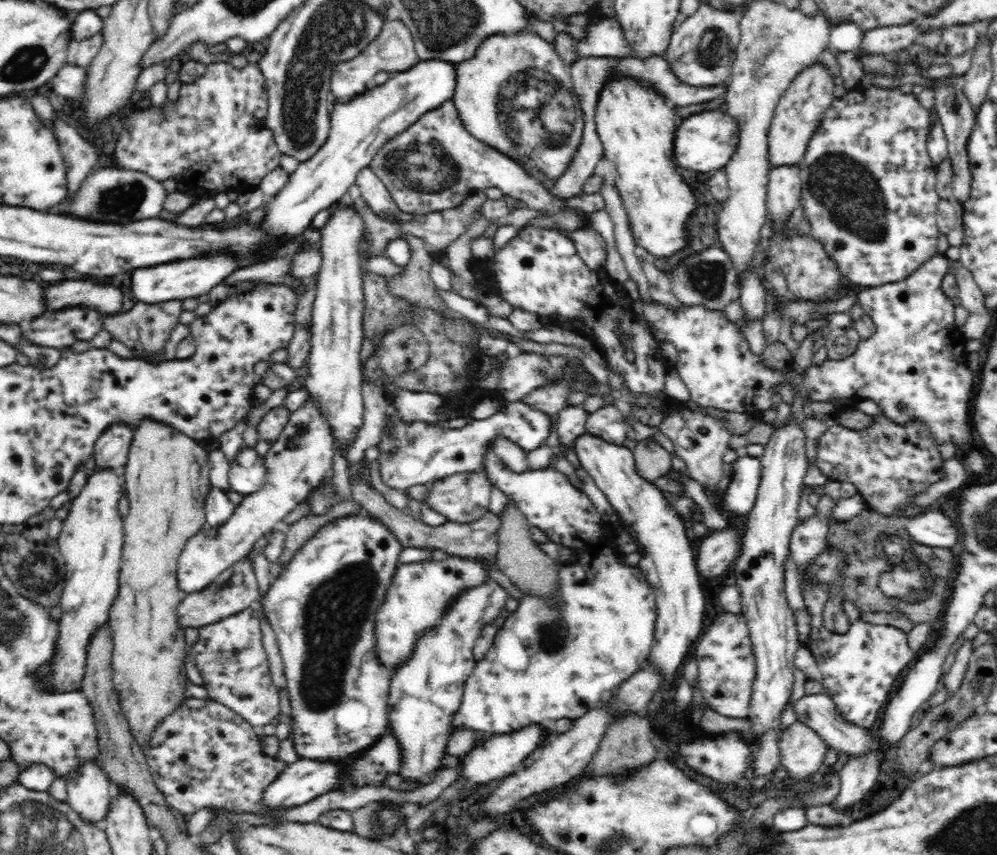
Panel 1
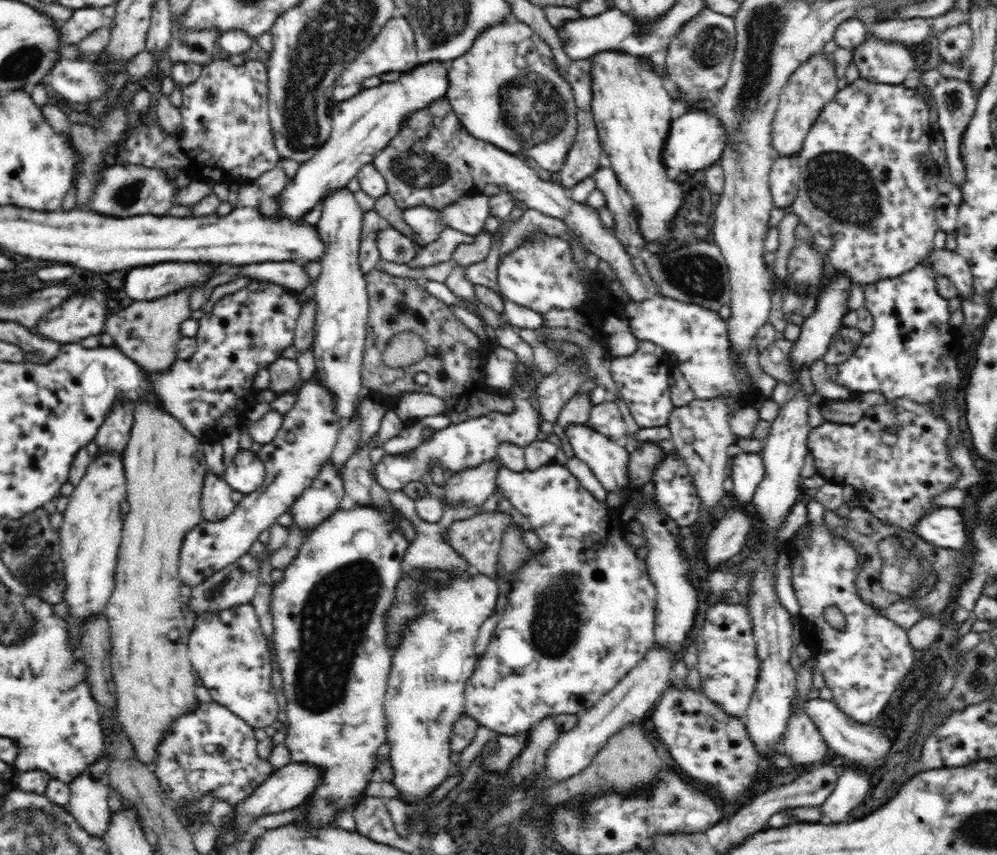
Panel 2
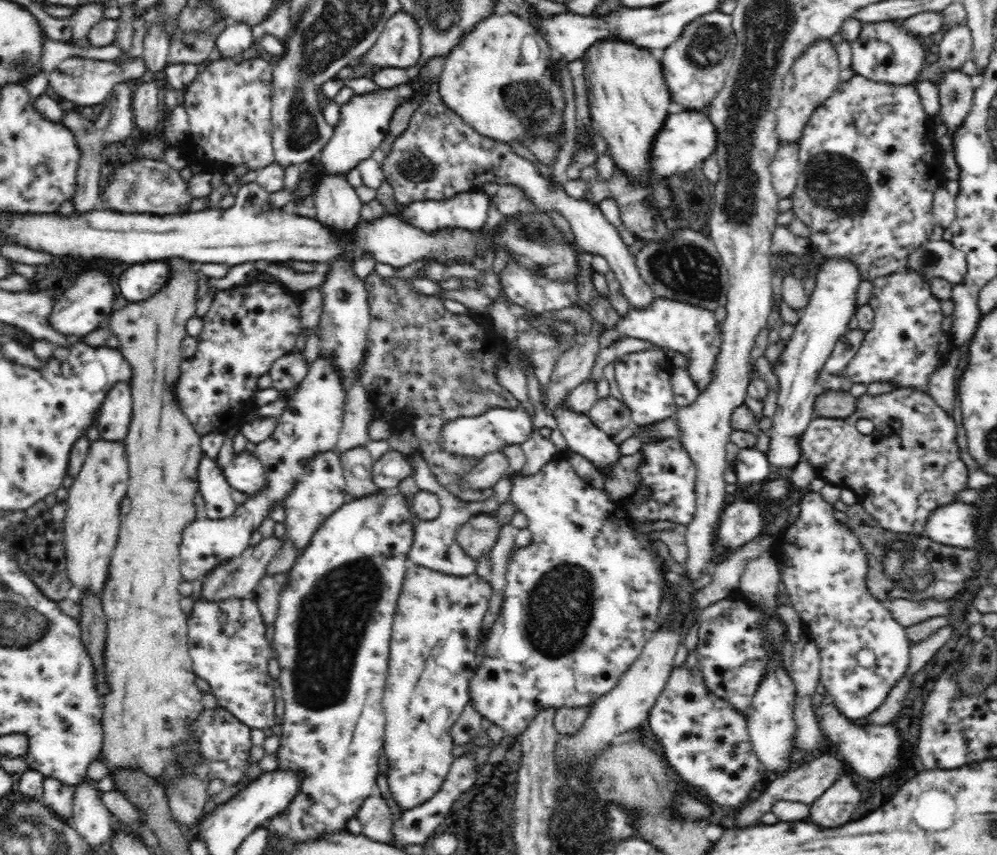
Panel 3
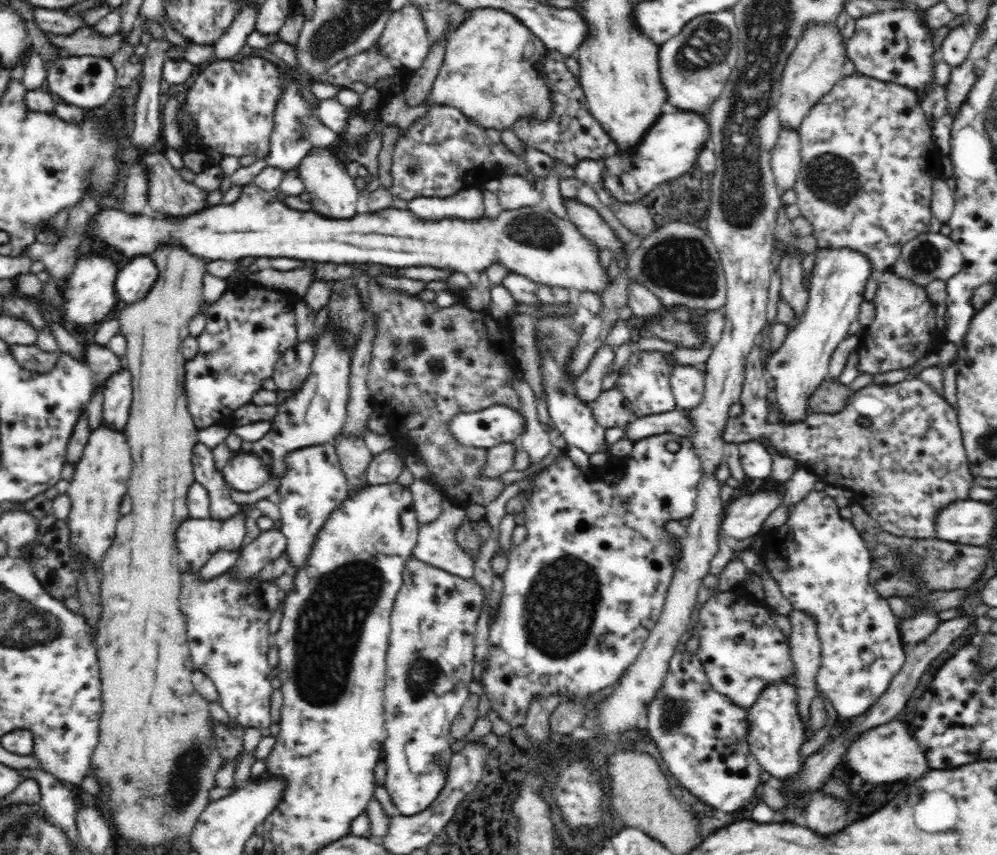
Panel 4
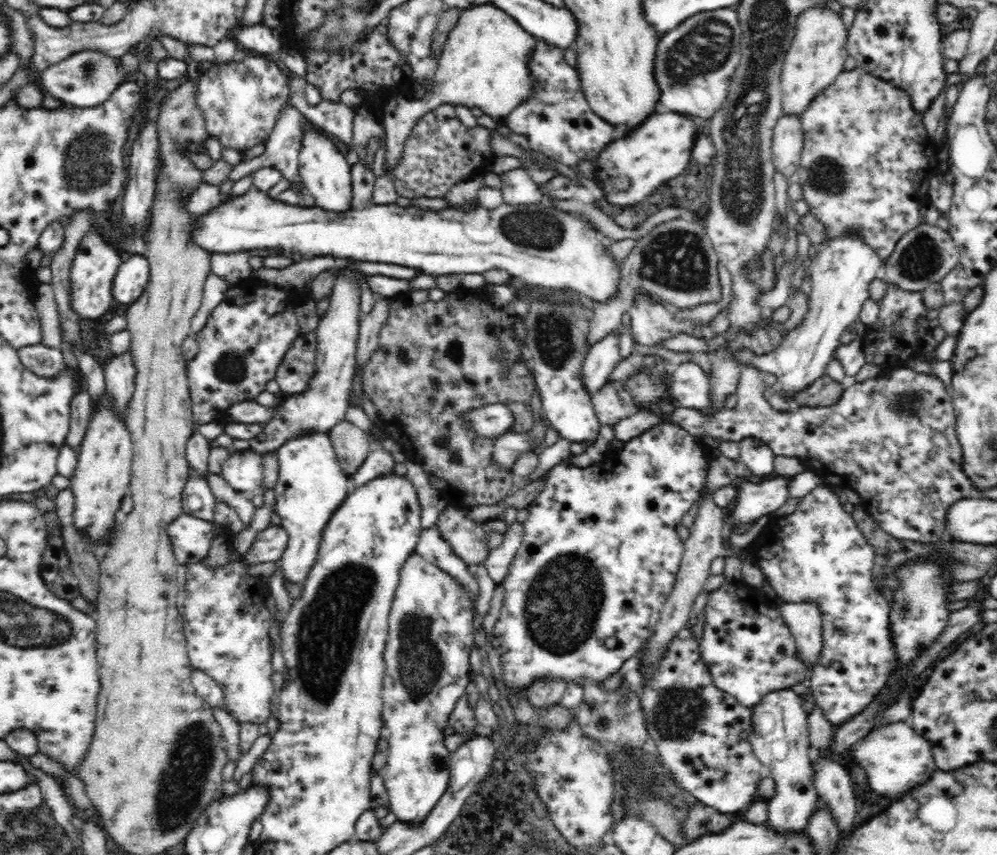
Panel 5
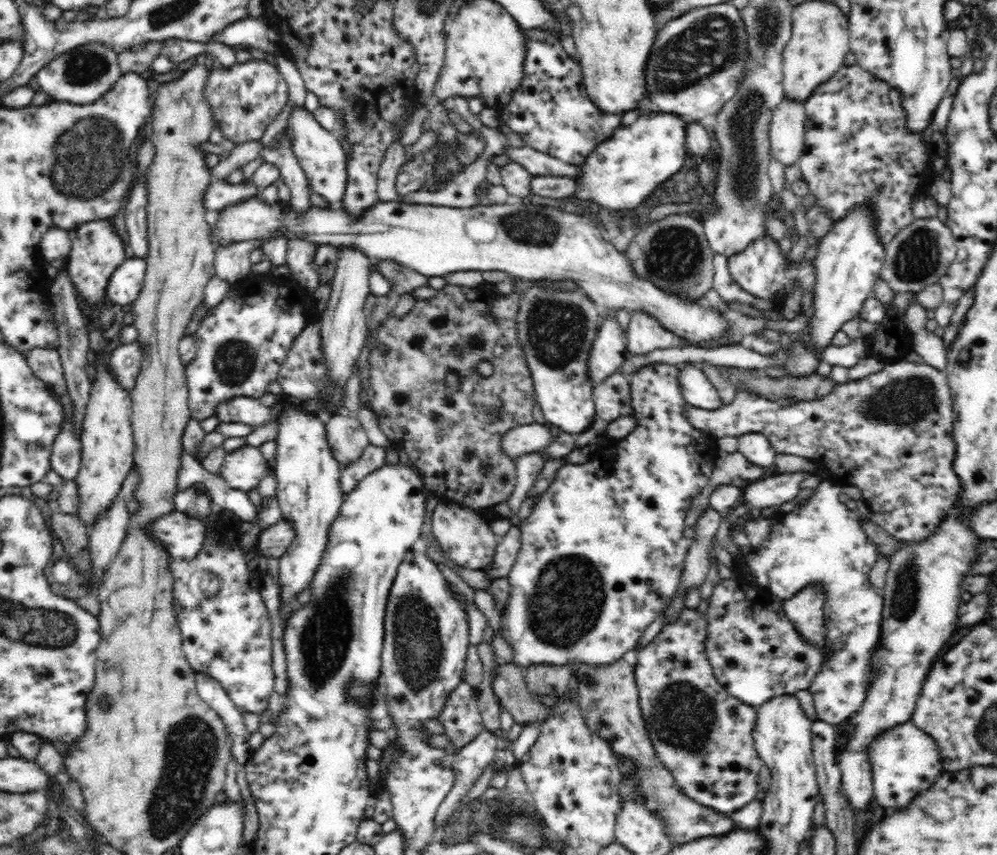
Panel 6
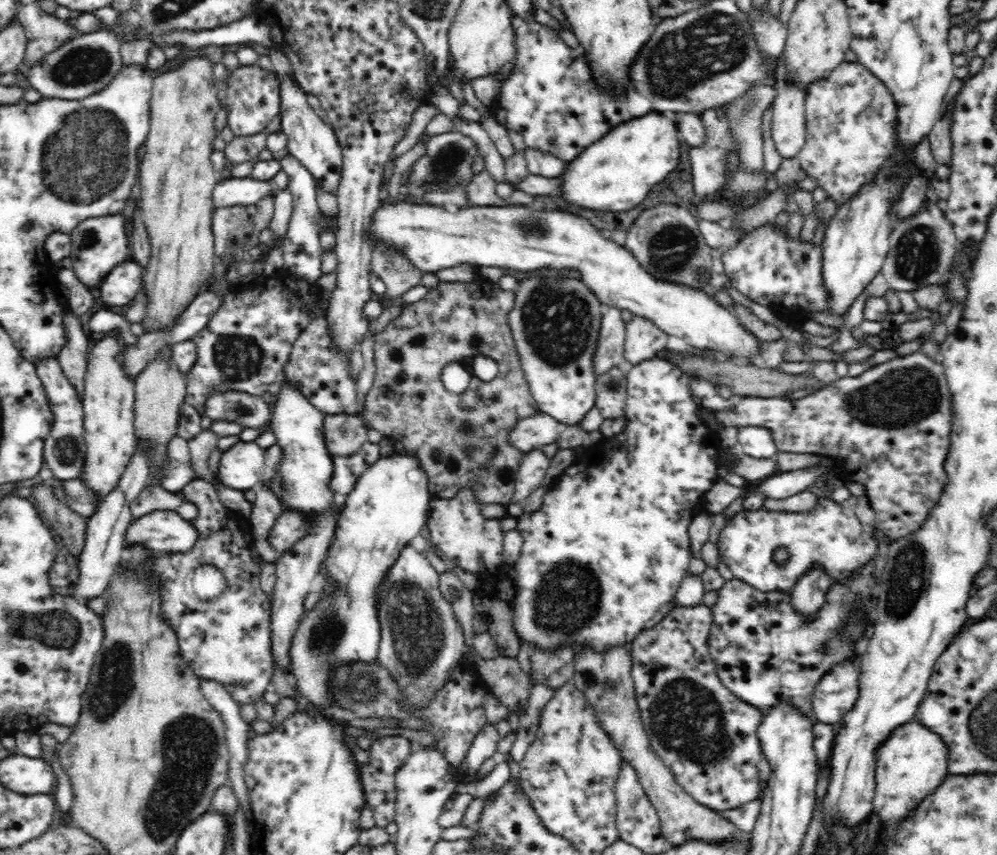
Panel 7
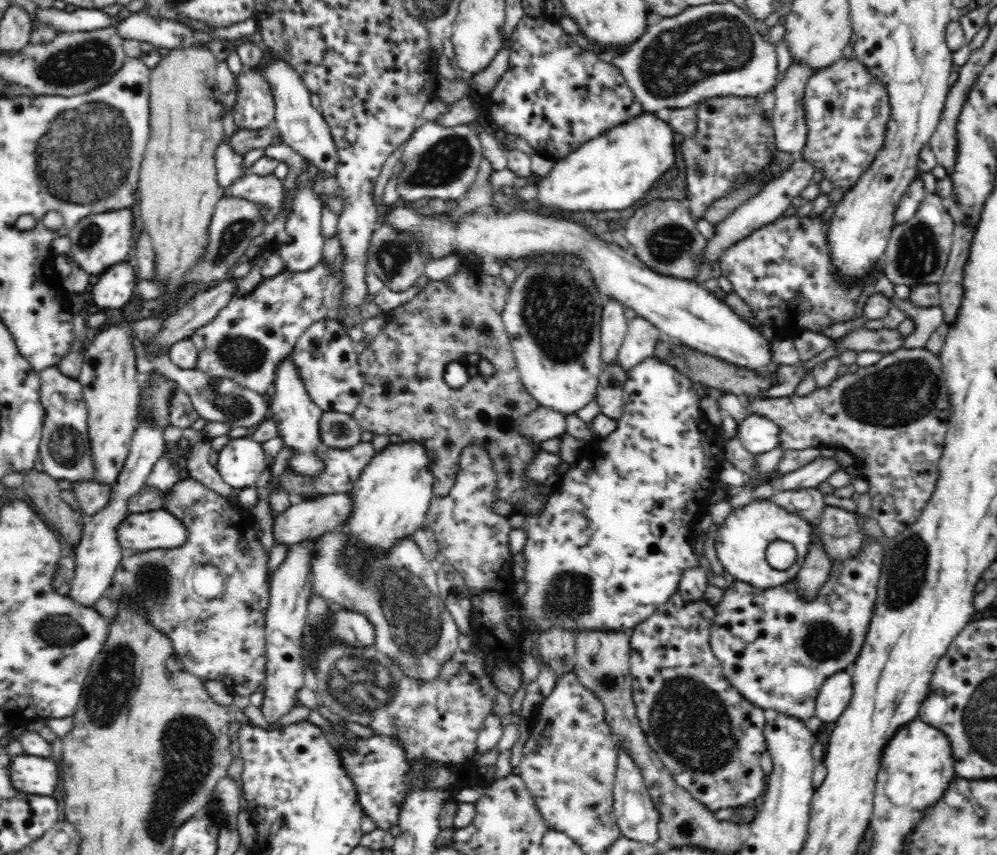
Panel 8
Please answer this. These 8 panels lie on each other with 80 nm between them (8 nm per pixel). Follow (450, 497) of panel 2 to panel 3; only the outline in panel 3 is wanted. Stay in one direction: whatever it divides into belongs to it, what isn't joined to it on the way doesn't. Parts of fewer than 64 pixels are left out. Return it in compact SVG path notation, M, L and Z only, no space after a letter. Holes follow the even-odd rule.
M501 450L490 452L463 476L463 484L472 490L484 490L493 486L509 471L509 463Z

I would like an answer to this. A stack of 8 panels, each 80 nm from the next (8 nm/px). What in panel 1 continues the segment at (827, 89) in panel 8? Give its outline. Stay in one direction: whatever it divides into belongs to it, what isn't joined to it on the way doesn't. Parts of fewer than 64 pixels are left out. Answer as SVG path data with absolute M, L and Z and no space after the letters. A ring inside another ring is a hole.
M863 82L865 90L851 90L842 98L835 99L830 108L826 109L824 119L818 126L812 139L808 140L806 155L799 165L801 178L800 204L804 207L804 218L810 222L810 235L824 245L830 259L836 261L840 274L850 282L863 288L888 284L893 281L908 278L921 264L938 255L938 238L941 236L937 226L937 206L940 202L936 192L936 173L939 166L935 165L927 152L927 142L930 136L930 113L923 108L912 93L902 93L897 89L880 89Z

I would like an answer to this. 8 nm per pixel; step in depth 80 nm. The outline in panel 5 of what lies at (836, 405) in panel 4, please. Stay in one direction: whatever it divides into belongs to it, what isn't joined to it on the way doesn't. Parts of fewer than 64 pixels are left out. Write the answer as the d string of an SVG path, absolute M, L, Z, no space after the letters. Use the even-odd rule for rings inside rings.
M825 374L808 388L796 392L792 398L796 406L832 406L840 400L844 389L838 381Z

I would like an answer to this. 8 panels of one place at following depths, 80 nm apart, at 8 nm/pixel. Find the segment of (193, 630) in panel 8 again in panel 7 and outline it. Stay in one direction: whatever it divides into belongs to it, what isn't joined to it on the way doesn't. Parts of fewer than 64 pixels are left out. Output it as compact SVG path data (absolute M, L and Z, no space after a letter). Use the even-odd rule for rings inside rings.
M197 478L188 482L179 491L179 494L186 499L186 502L191 502L197 507L197 517L190 520L190 523L196 527L196 544L188 552L154 556L148 567L145 567L145 573L149 576L147 582L151 586L159 584L163 618L173 628L173 632L179 641L180 654L184 662L188 663L193 674L196 674L200 679L222 682L236 703L255 705L258 700L263 700L262 696L264 696L264 692L271 682L274 658L271 650L271 602L260 585L261 569L259 564L264 560L254 549L251 521L244 517L238 523L236 516L224 507L218 499L218 493L216 493L213 484L204 479ZM204 565L214 566L220 570L227 583L226 590L220 596L211 600L203 600L197 597L192 586L193 573L196 568Z

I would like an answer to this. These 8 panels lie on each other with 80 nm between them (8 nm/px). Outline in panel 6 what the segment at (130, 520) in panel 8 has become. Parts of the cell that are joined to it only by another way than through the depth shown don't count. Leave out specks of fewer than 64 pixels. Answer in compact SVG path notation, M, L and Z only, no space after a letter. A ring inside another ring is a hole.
M174 511L150 522L148 533L162 543L171 559L192 560L204 546L206 525L196 516Z

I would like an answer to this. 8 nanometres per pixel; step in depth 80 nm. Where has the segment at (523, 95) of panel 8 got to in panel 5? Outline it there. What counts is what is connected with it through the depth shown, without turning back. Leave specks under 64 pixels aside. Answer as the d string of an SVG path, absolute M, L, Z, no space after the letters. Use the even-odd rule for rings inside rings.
M536 38L536 48L528 64L535 86L534 97L518 106L504 121L514 138L531 151L540 152L571 168L584 160L595 160L603 148L620 138L614 136L616 127L590 109L578 69L567 63L561 48Z

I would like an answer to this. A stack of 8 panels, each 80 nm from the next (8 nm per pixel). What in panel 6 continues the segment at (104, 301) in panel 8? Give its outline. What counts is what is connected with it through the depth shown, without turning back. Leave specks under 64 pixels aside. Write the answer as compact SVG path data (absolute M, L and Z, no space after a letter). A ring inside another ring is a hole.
M130 256L120 268L116 268L108 280L106 297L120 306L131 305L140 294L146 274L146 261L140 257Z

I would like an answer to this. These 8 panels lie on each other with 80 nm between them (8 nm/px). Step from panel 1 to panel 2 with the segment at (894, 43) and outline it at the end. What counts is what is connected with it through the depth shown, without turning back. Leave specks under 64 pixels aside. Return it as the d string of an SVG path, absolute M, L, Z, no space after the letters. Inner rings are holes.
M888 18L867 25L867 34L884 42L901 42L906 46L920 43L932 34L932 20L928 18Z

